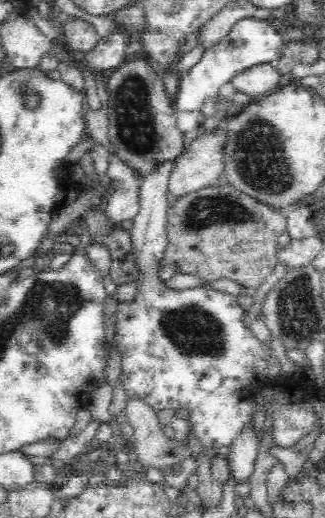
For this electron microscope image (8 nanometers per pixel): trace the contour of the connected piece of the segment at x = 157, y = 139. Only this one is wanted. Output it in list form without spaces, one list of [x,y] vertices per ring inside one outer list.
[[[147,56],[139,60],[125,59],[116,69],[108,74],[108,140],[112,153],[124,165],[124,168],[133,172],[140,180],[149,180],[159,166],[175,164],[185,150],[183,134],[176,124],[176,113],[173,110],[171,98],[165,95],[164,81],[159,73],[151,67]]]

